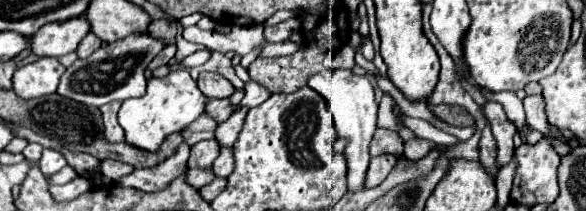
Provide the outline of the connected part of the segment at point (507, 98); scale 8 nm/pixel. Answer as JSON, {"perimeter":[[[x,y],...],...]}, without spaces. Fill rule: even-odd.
{"perimeter":[[[479,88],[479,90],[488,101],[496,101],[503,105],[508,119],[514,123],[518,131],[520,131],[526,124],[526,115],[523,102],[517,97],[514,91],[493,93],[490,91],[487,92],[487,90],[483,88]]]}

